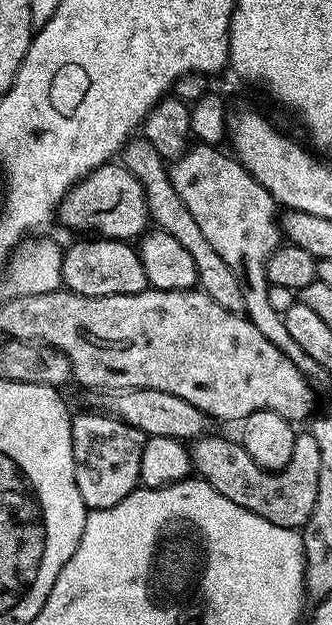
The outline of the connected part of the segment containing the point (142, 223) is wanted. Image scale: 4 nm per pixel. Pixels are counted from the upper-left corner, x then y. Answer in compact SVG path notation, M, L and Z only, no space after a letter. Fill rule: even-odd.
M114 165L98 166L71 186L58 205L56 218L59 223L62 221L70 230L95 230L95 235L104 238L136 240L147 233L152 219L146 207L144 188L125 165Z

